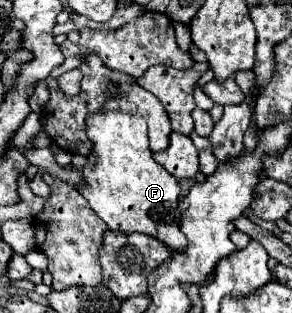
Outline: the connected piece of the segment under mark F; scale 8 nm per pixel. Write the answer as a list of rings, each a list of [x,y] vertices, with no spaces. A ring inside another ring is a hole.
[[[97,112],[89,114],[85,124],[87,138],[93,142],[93,150],[81,168],[83,184],[77,190],[81,190],[81,196],[87,200],[89,208],[111,230],[125,234],[145,232],[165,242],[171,250],[183,252],[187,240],[177,224],[179,182],[153,160],[145,120],[125,112]]]

